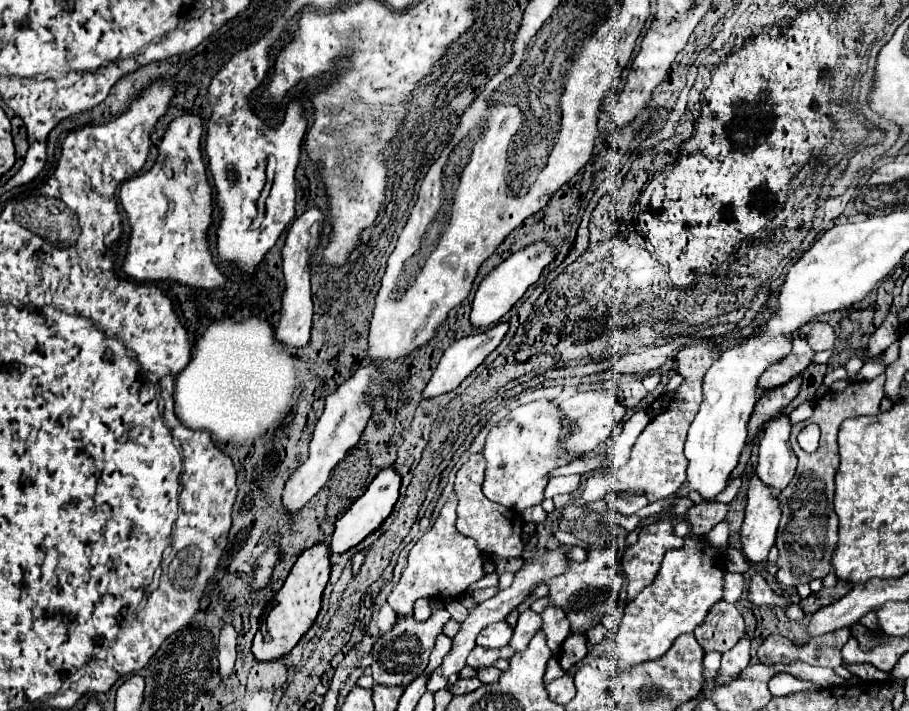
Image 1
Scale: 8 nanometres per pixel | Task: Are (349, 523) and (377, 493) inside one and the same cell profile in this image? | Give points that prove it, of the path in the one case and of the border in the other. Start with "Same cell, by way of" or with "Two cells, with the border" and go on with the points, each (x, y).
Same cell, by way of (366, 510)

